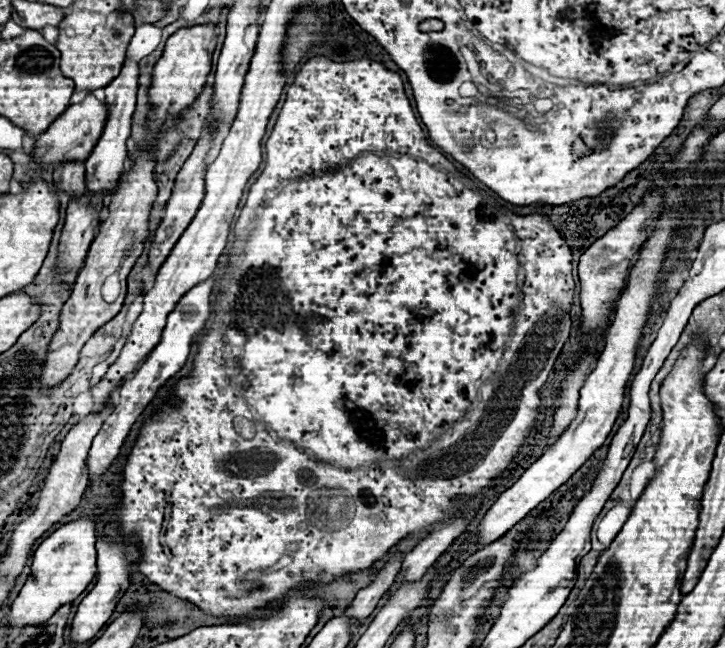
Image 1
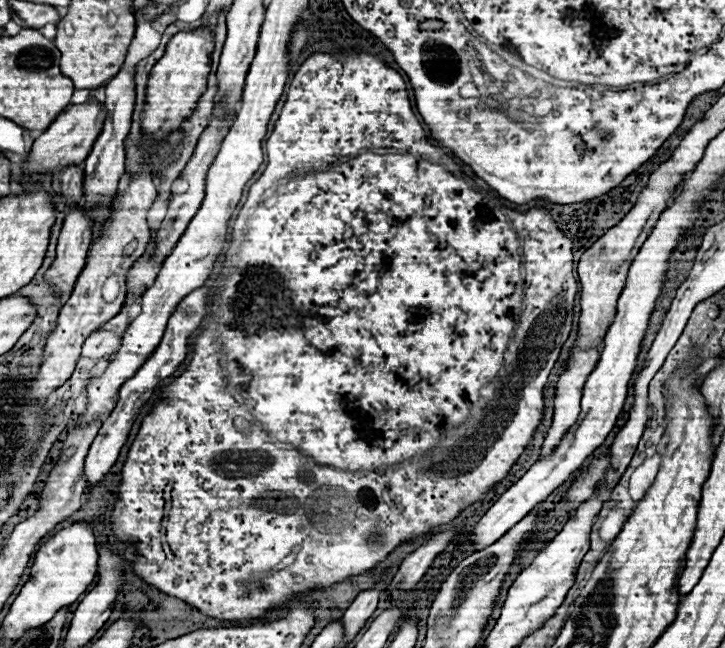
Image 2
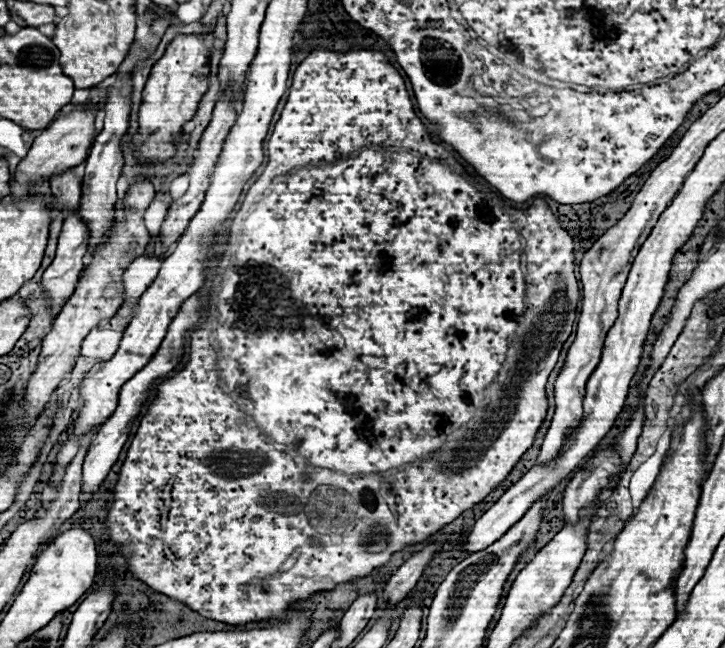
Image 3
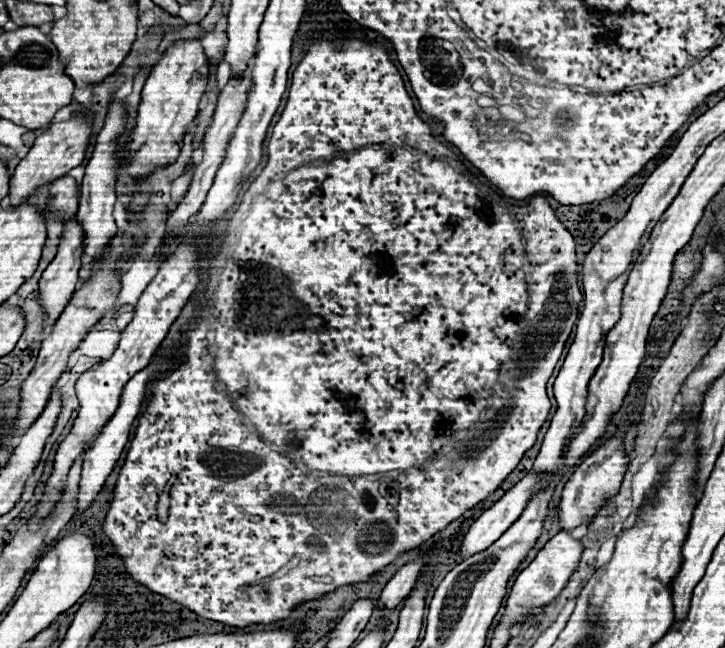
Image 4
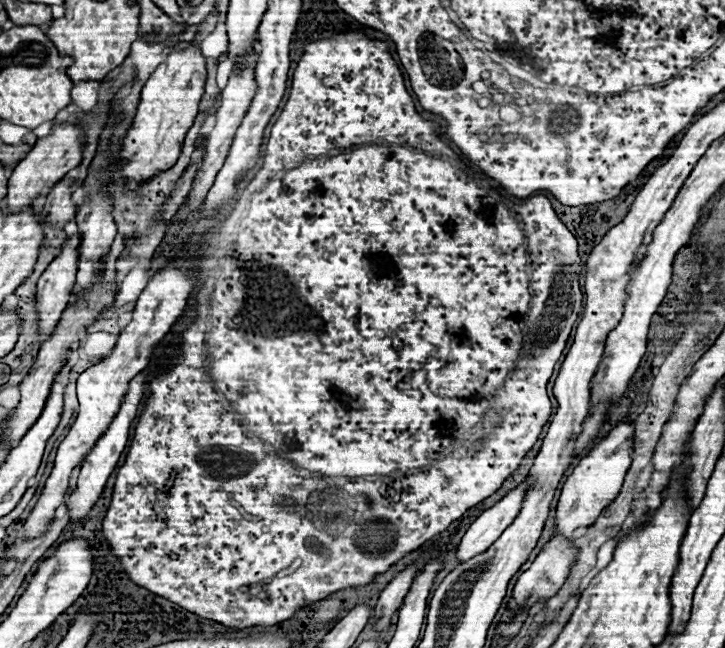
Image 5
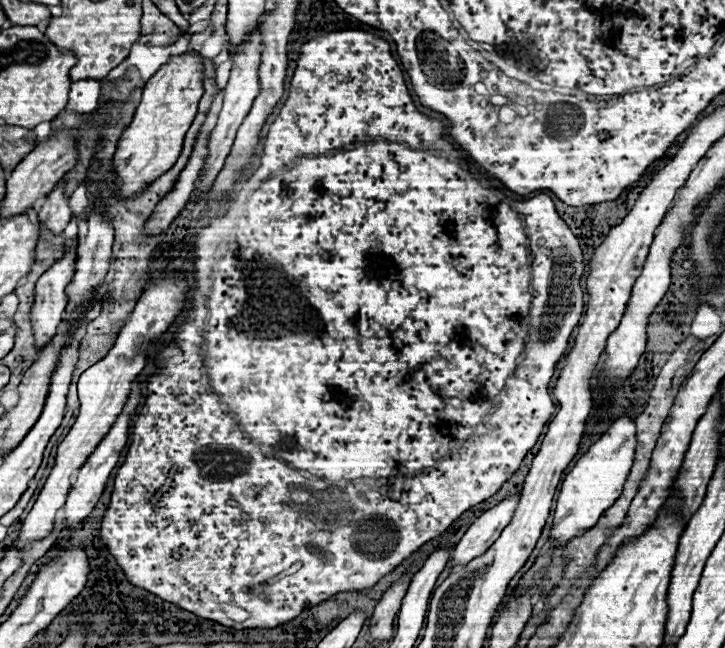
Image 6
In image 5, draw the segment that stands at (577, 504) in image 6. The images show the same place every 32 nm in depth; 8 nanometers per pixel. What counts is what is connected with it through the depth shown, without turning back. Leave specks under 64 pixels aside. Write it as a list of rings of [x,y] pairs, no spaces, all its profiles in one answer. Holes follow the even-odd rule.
[[[620,422],[606,438],[602,438],[586,456],[580,458],[578,466],[562,486],[562,494],[556,508],[556,534],[572,536],[576,528],[590,526],[598,518],[598,514],[618,496],[626,470],[632,462],[632,432],[634,424]]]

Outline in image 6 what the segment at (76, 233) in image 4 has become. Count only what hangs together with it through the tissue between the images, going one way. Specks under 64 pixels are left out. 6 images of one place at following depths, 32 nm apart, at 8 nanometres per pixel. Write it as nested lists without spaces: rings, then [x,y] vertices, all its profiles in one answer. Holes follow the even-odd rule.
[[[66,250],[60,260],[56,260],[38,280],[36,284],[36,300],[32,310],[34,336],[38,350],[50,342],[56,334],[58,324],[62,322],[62,314],[68,304],[66,288],[74,278],[76,266],[76,250]]]

